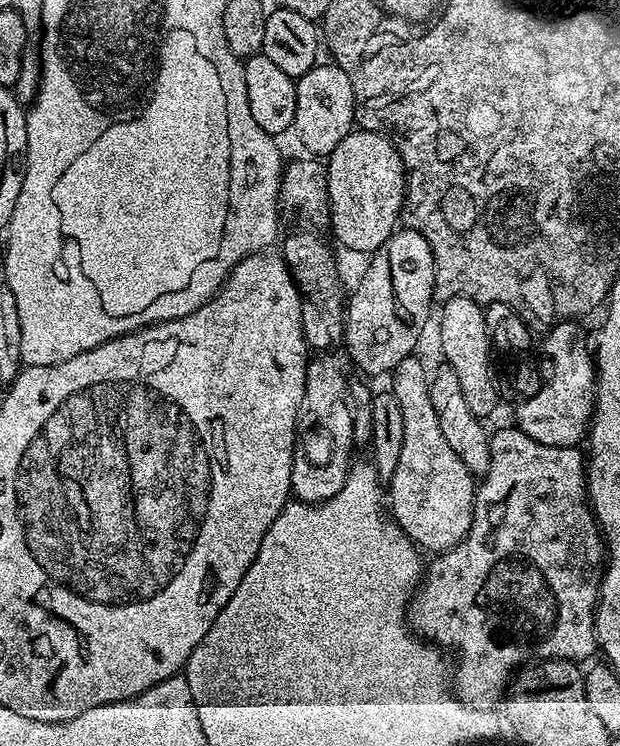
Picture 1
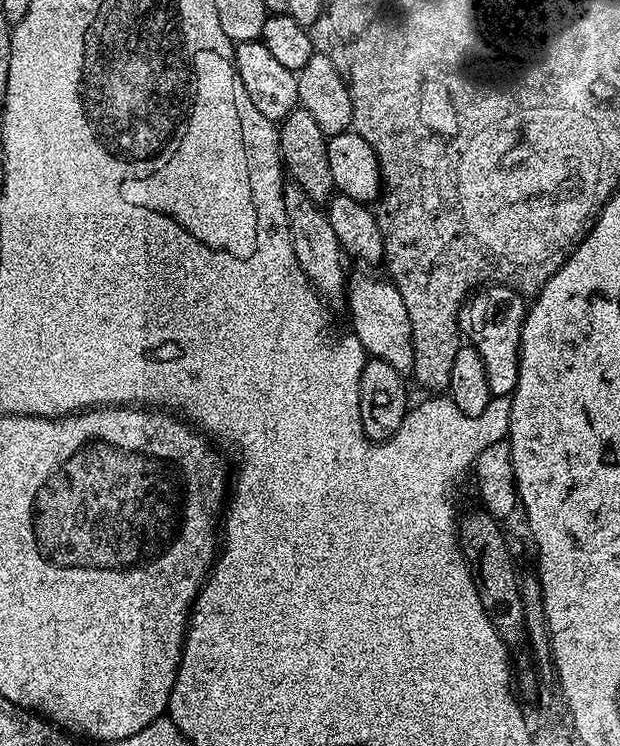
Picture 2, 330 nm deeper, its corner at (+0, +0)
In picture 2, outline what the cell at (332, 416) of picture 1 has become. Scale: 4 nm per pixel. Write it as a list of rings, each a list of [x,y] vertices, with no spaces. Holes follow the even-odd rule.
[[[295,182],[285,183],[284,209],[290,226],[294,256],[301,270],[307,274],[309,282],[325,298],[343,297],[346,292],[346,271],[344,272],[346,256],[338,242],[338,234],[334,234],[334,226],[330,226],[327,211]]]

